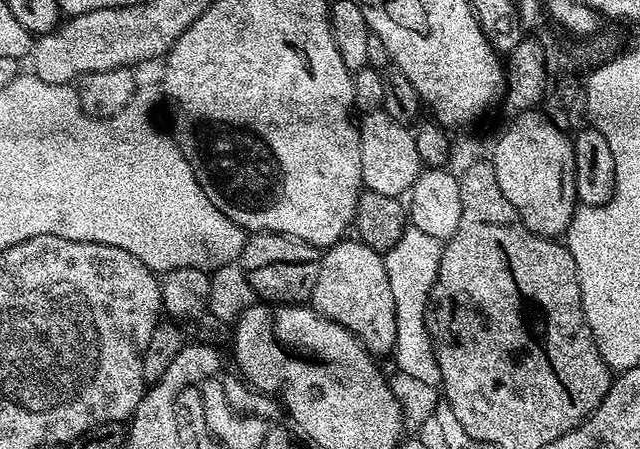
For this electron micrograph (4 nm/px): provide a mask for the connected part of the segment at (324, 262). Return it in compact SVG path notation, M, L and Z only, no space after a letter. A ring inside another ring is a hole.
M344 239L330 246L322 254L317 283L309 302L310 308L319 316L347 329L376 358L386 353L388 356L394 350L397 335L393 287L389 287L389 275L383 259L384 254L370 249L359 239Z

